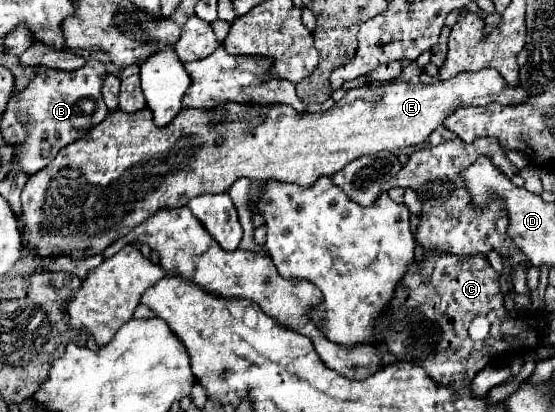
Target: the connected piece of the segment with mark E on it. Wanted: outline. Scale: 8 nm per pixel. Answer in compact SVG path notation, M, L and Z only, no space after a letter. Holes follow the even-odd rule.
M483 68L479 72L461 72L455 78L449 80L437 80L431 84L411 84L411 82L403 82L403 80L389 80L383 84L365 84L353 90L347 90L345 96L335 102L335 106L331 106L327 112L317 112L317 114L297 114L297 110L293 110L287 104L265 104L265 106L245 106L245 104L235 104L235 102L225 102L219 104L217 108L183 108L177 118L173 122L169 122L167 126L159 128L153 122L153 114L149 108L143 108L135 114L125 114L123 110L115 110L109 112L109 116L97 124L95 128L91 128L83 138L75 140L73 144L65 146L55 158L53 162L49 162L49 166L45 166L43 170L39 170L37 174L31 174L23 192L21 192L21 202L23 202L23 218L21 218L21 230L23 230L23 244L25 248L35 248L37 254L41 256L61 256L61 254L71 254L71 256L93 256L93 254L101 254L101 250L105 250L105 246L113 244L117 238L125 236L133 226L137 226L139 222L143 222L145 218L149 218L155 210L165 208L165 206L185 206L189 202L189 198L199 196L199 194L219 194L219 192L227 192L231 188L231 184L241 178L247 176L249 180L257 180L257 182L267 182L269 178L273 180L283 180L283 182L295 182L301 186L311 186L319 176L333 176L337 170L341 170L343 166L347 166L349 162L361 158L363 154L375 154L379 150L399 150L399 148L407 148L407 146L417 146L423 144L429 134L439 128L445 118L449 114L453 114L457 108L463 106L487 106L489 102L499 102L499 104L523 104L527 102L531 94L523 88L523 86L509 86L505 82L505 78L501 78L501 74L493 68ZM263 116L261 124L257 124L253 130L249 130L249 124Z

